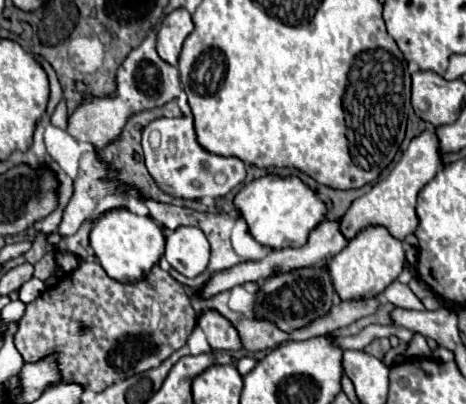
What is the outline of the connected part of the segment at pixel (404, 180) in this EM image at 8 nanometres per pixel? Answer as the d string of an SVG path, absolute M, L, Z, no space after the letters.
M424 130L420 136L416 136L408 150L402 154L400 162L394 166L394 170L374 184L374 188L364 194L362 198L354 200L354 204L348 208L348 212L342 216L342 230L346 238L358 236L368 226L382 226L390 232L392 238L404 240L406 236L414 234L418 228L418 216L416 216L416 196L424 188L426 182L430 182L440 170L444 168L442 154L440 154L440 142L434 130Z

